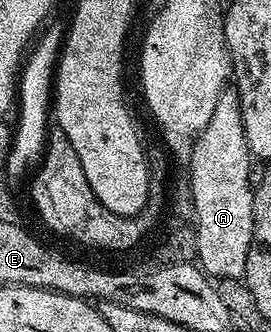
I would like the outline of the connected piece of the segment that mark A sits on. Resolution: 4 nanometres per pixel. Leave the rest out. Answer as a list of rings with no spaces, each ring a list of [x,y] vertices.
[[[234,87],[223,89],[221,98],[217,98],[217,106],[209,122],[205,122],[205,130],[195,140],[191,151],[190,174],[194,181],[193,200],[196,202],[196,236],[199,251],[199,265],[208,276],[216,281],[240,279],[245,270],[245,262],[249,258],[249,246],[253,238],[253,176],[251,180],[251,164],[253,157],[249,150],[249,142],[245,138],[245,122],[241,120],[241,102]]]

